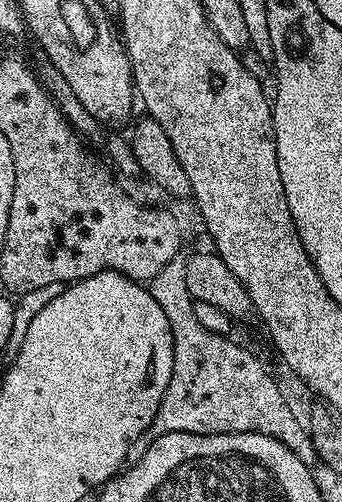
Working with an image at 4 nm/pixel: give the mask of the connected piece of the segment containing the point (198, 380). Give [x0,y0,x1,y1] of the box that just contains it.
[127,258,317,464]

